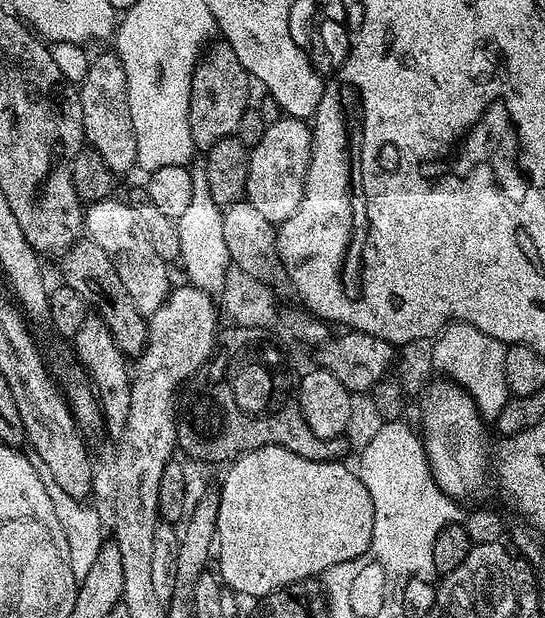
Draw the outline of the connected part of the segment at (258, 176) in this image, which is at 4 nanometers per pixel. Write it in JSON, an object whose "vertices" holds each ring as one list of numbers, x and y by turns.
{"vertices":[[283,116,277,122,267,125,267,129,255,148,249,152,249,178,245,199,264,218,276,226,284,224,303,201,303,191,307,181,307,171,311,161,311,129,306,120]]}

